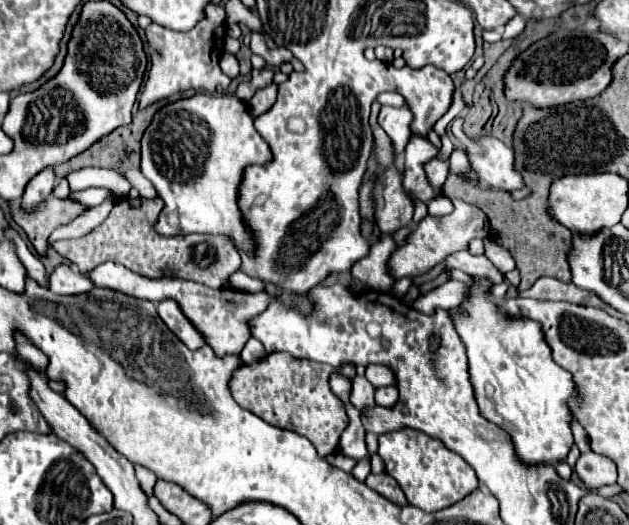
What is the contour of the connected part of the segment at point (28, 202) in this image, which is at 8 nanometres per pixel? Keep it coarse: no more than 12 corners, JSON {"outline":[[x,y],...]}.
{"outline":[[52,167],[30,179],[22,195],[22,207],[42,203],[56,185]]}

